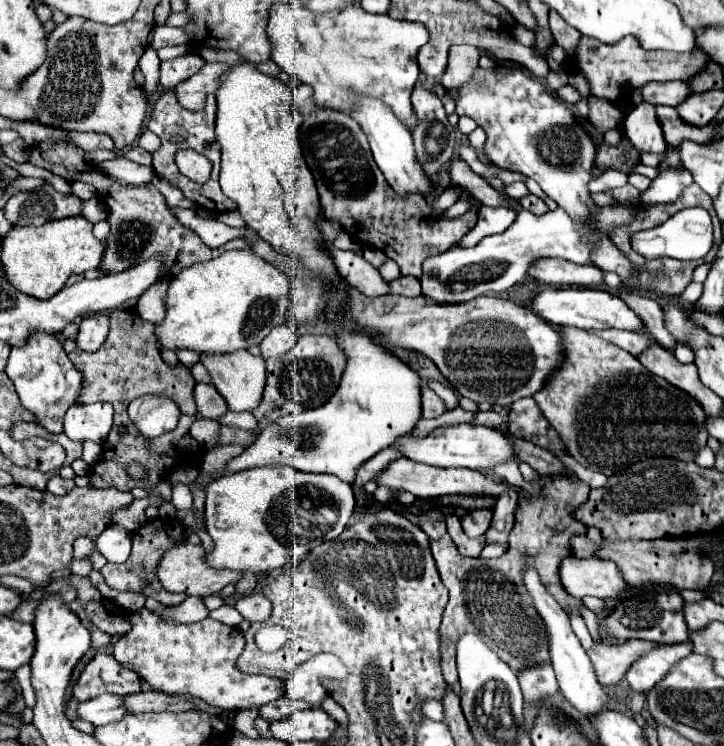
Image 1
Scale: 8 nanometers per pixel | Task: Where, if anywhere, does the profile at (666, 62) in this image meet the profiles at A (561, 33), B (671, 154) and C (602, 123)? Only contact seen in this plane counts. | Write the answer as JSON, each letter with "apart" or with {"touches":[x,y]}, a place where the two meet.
{"A":{"touches":[577,45]},"B":"apart","C":{"touches":[603,98]}}

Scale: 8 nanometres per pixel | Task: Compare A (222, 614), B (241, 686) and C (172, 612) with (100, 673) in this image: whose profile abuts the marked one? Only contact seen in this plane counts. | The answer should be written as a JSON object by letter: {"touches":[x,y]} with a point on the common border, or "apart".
{"A":"apart","B":{"touches":[126,667]},"C":"apart"}

